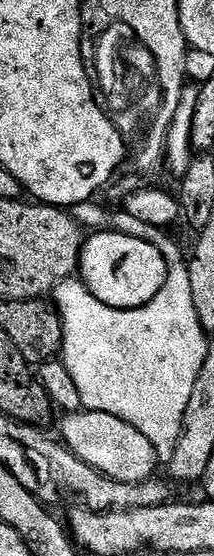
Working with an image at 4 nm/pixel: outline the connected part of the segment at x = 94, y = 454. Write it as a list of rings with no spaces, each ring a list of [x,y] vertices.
[[[85,408],[80,412],[66,413],[62,418],[65,419],[61,422],[60,441],[111,480],[146,482],[158,473],[159,459],[152,441],[147,440],[139,428],[131,428],[131,424],[119,420],[119,416]]]

